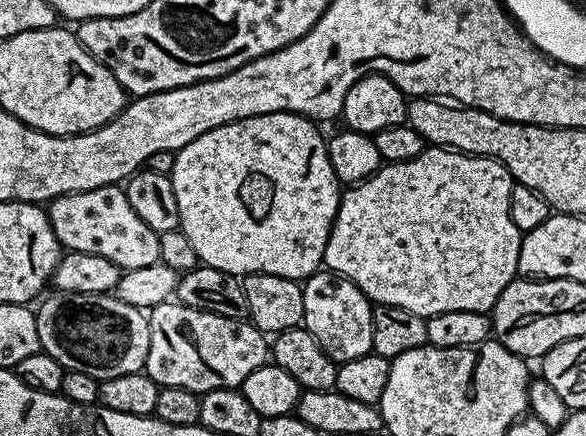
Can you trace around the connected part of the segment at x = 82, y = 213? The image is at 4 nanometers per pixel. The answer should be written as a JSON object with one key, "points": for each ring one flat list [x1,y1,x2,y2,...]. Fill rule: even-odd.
{"points":[[121,186,61,195,50,200,48,214,58,242,66,251,96,253,96,257,108,257,108,261,123,271,144,269,144,265,159,262,159,232,148,229,148,225,140,221,136,209,128,205,128,197]]}

